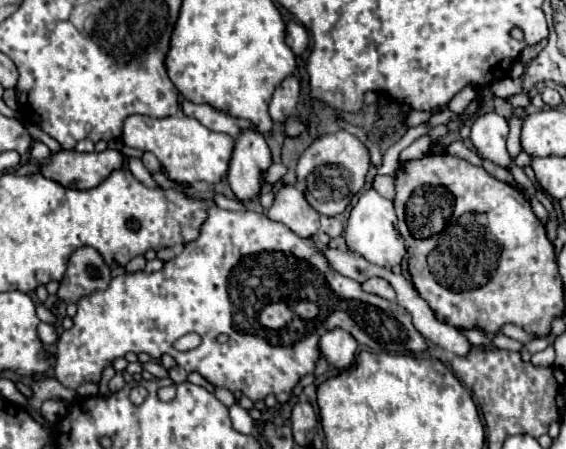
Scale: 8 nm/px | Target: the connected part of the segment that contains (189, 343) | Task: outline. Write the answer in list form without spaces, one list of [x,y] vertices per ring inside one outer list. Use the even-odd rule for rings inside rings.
[[[190,333],[178,339],[174,343],[174,347],[178,351],[187,351],[199,346],[200,343],[201,337],[199,337],[196,333]]]

